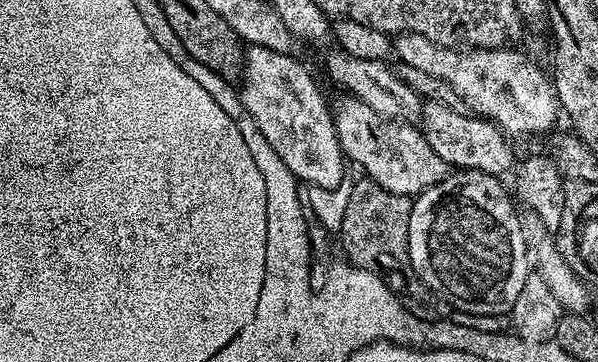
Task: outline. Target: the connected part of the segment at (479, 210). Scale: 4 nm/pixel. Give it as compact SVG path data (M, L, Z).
M476 170L454 171L446 180L420 192L413 200L407 238L409 257L415 274L438 296L449 303L450 309L475 315L512 313L515 298L523 290L523 282L531 274L531 257L525 246L526 229L513 210L514 201L505 197L498 177Z

